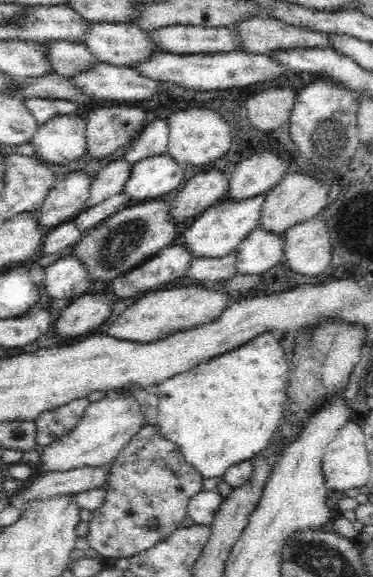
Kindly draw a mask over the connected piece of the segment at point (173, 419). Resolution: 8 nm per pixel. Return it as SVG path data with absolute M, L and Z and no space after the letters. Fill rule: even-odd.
M265 333L241 348L198 364L156 386L156 425L166 440L177 444L186 463L202 478L220 478L232 466L254 460L269 448L280 422L284 422L282 418L288 374L288 362L278 337L272 333Z

